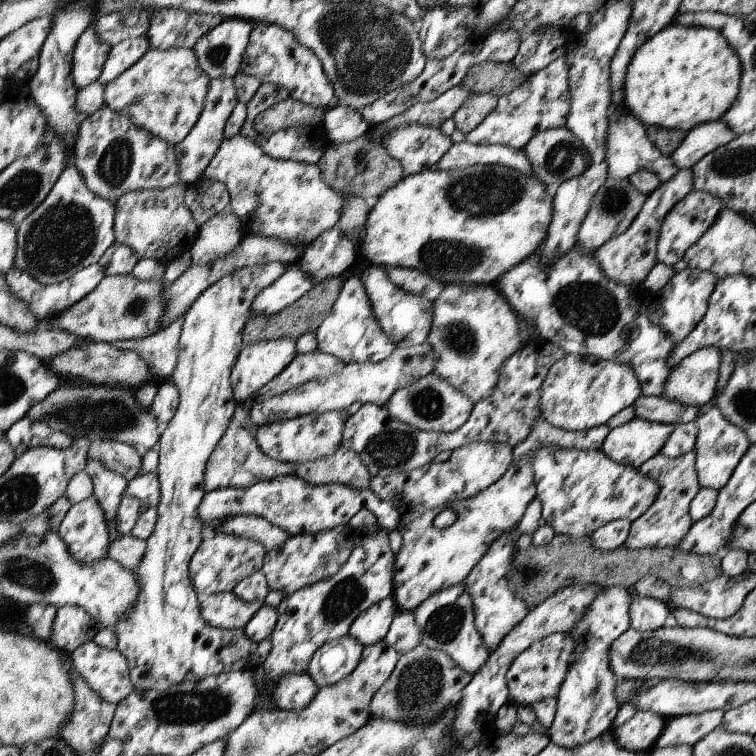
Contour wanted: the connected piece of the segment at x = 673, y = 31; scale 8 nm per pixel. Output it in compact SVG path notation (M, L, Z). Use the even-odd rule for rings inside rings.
M672 22L640 46L630 61L623 86L623 108L646 127L678 129L687 133L699 124L722 120L738 96L741 76L739 56L718 29L681 27Z

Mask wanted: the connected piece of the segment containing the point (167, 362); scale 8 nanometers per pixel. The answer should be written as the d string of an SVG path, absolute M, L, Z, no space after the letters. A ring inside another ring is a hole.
M185 314L173 320L160 332L146 338L131 338L130 340L116 340L112 345L118 349L132 349L140 354L143 360L152 367L154 372L174 370L178 364L179 338Z

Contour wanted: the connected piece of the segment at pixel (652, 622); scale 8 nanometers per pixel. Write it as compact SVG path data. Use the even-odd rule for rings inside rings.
M632 593L631 627L639 631L657 631L664 627L668 614L672 611L664 601L654 597L643 597Z

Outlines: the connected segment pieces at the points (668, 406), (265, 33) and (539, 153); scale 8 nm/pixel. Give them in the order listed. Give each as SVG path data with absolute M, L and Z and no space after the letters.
M640 395L633 404L635 416L647 421L679 425L694 421L701 407L693 407L669 401L660 396Z
M254 24L250 44L243 58L240 73L257 76L261 83L272 83L286 89L293 99L302 104L328 112L337 104L335 89L326 76L320 59L310 49L302 46L292 31L278 25Z
M568 127L538 131L523 148L533 174L549 189L555 189L570 178L579 177L591 163L591 157L580 139Z

